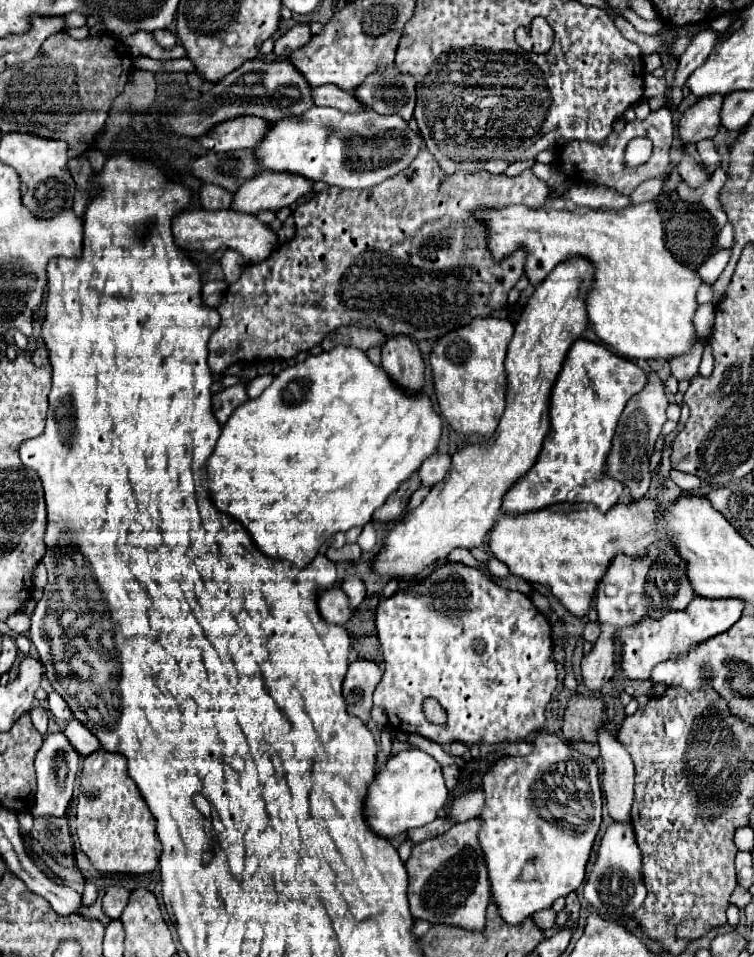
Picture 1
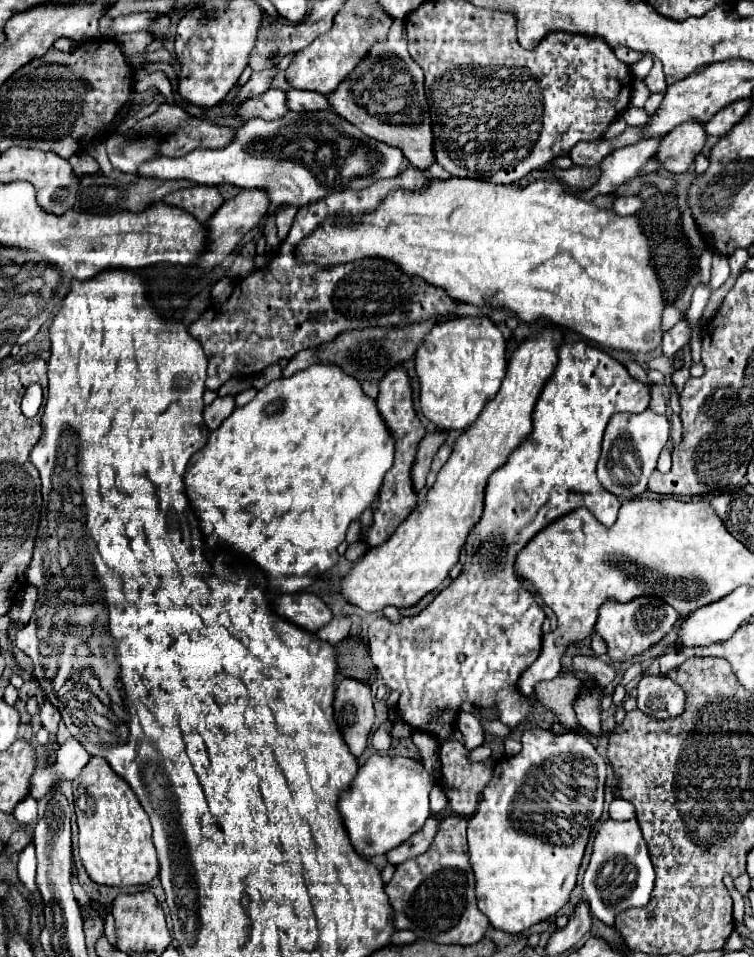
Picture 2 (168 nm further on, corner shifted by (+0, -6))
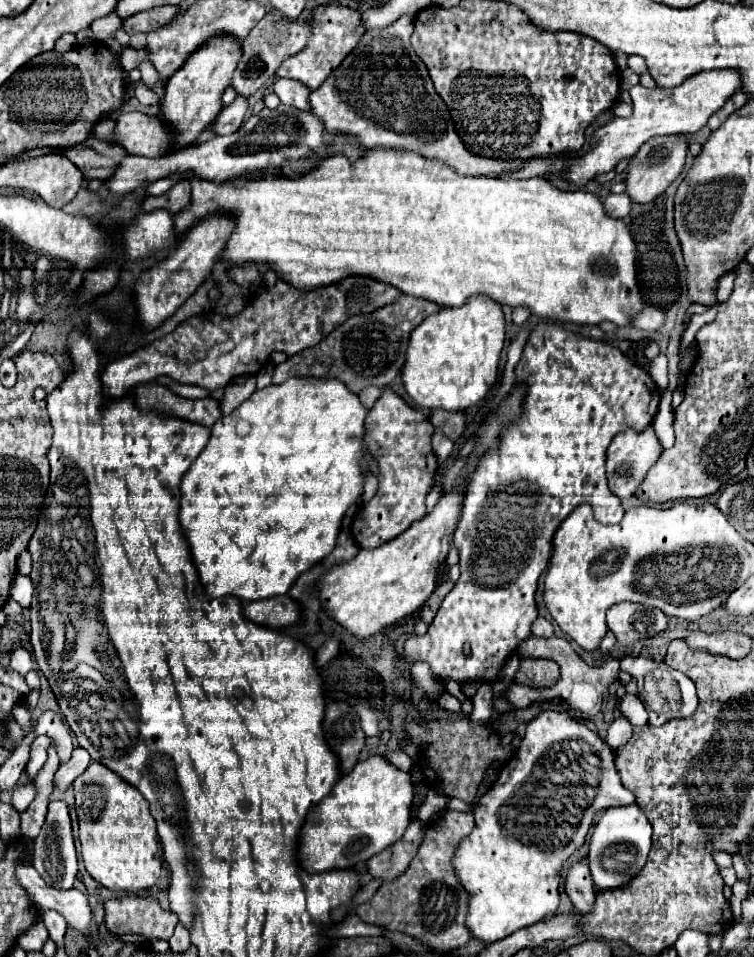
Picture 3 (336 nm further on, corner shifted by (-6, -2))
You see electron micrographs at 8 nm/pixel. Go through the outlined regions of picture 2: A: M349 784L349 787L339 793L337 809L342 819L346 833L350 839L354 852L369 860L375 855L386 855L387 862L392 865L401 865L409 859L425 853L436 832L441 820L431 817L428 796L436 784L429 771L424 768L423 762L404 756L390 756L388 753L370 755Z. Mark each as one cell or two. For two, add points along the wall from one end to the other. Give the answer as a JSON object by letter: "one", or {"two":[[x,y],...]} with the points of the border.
{"A":{"two":[[430,817],[404,842],[401,842],[384,854]]}}

